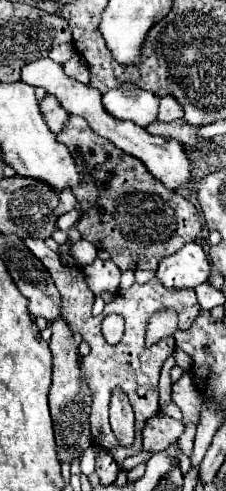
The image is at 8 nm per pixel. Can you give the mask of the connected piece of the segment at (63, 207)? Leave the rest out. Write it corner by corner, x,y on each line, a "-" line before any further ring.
62,192
58,204
60,204
60,206
54,208
54,214
56,214
56,216
62,216
62,214
70,212
70,210
74,208
74,194
72,194
72,192

